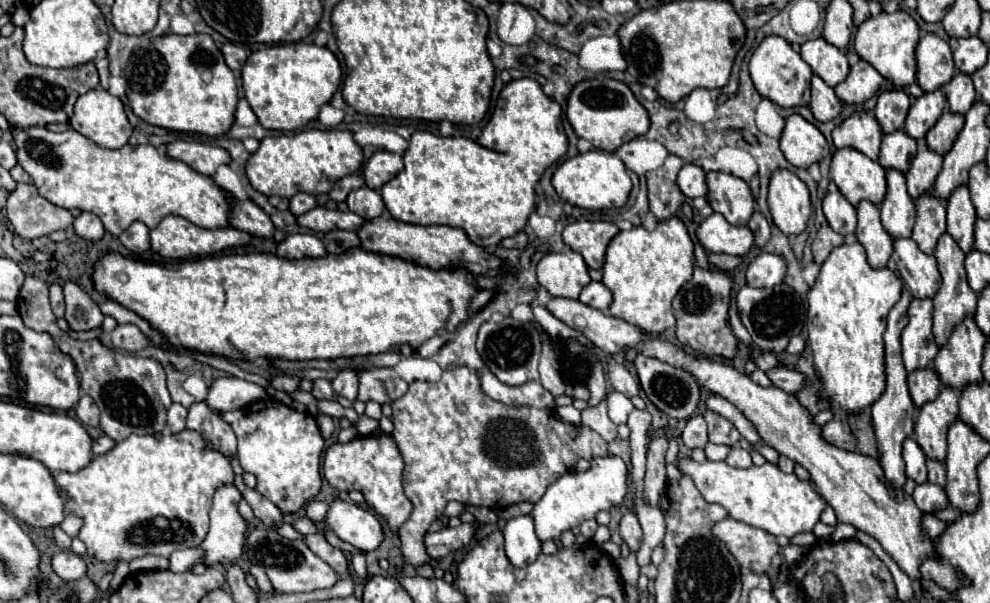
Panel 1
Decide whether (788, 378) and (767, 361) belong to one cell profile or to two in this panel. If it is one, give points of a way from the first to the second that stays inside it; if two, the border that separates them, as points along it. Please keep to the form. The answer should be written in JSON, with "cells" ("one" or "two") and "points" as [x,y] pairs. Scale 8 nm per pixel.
{"cells":"two","points":[[766,372],[771,371],[771,369],[775,369],[775,367],[782,366]]}

